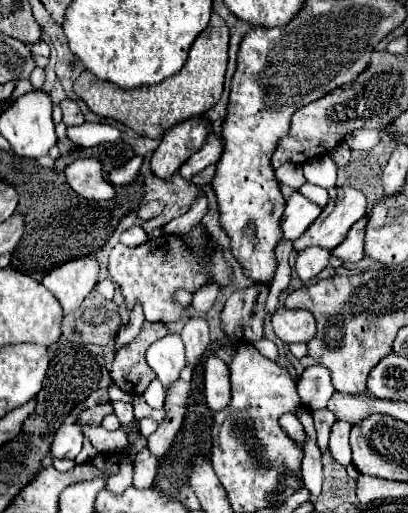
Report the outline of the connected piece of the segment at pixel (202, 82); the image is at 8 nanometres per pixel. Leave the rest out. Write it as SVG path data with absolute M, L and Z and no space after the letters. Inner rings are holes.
M228 26L206 28L194 40L182 72L162 80L156 86L122 90L112 82L96 80L96 76L84 70L74 82L74 92L88 104L88 108L94 114L102 118L114 118L124 126L132 128L134 132L138 132L140 136L160 138L168 128L208 112L220 100L226 64L228 64Z

